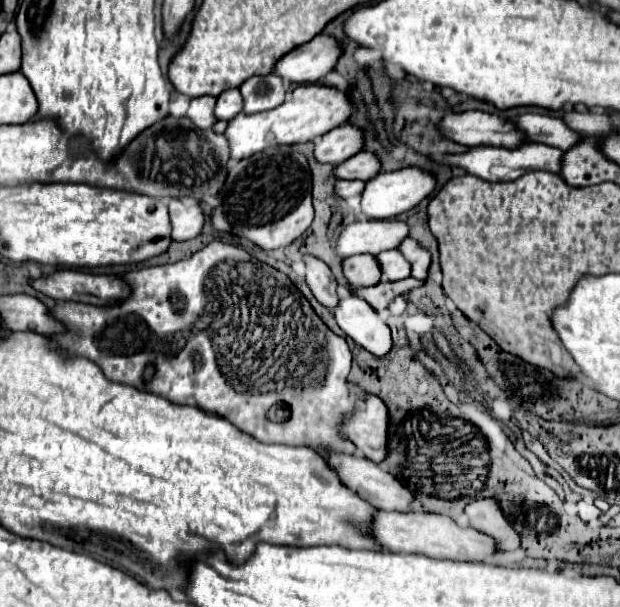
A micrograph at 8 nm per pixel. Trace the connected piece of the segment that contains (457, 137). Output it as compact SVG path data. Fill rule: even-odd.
M481 110L449 112L439 120L445 138L465 146L519 146L525 138L505 118Z

